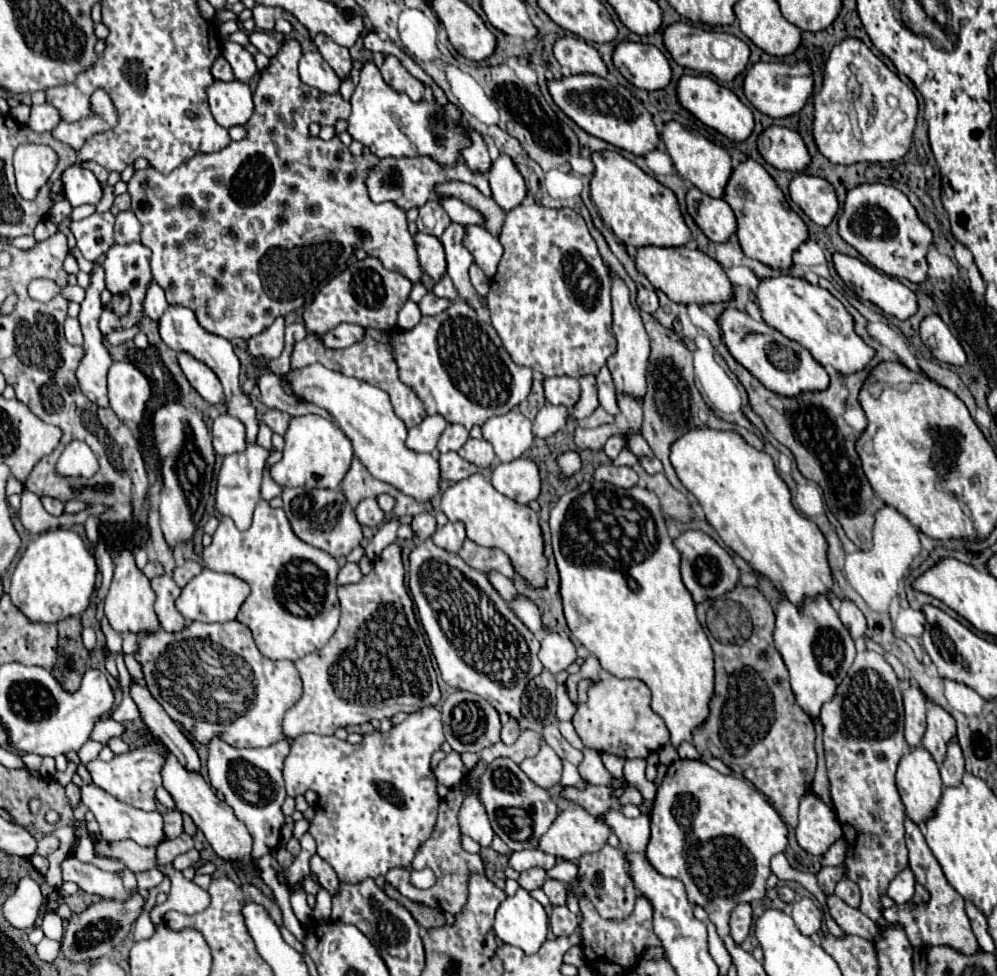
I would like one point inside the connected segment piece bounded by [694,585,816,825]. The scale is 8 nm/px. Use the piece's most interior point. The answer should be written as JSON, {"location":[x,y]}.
{"location":[756,727]}

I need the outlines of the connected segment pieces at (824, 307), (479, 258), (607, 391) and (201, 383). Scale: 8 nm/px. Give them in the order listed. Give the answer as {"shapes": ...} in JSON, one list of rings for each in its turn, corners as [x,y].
{"shapes":[[[[792,275],[764,277],[758,281],[754,295],[762,319],[788,339],[804,345],[824,367],[834,367],[834,371],[848,375],[864,369],[874,357],[874,349],[854,333],[854,321],[844,305],[820,285],[812,285]]],[[[468,225],[466,229],[466,249],[474,255],[474,263],[484,271],[484,275],[492,279],[502,257],[500,241],[478,225]]],[[[602,367],[602,371],[596,375],[596,381],[598,381],[598,401],[600,401],[600,407],[602,407],[606,413],[610,413],[612,417],[620,415],[616,391],[614,391],[612,377],[610,377],[608,367]]],[[[184,351],[178,353],[178,363],[184,371],[184,375],[188,377],[190,385],[210,403],[220,403],[224,399],[222,393],[222,385],[218,383],[218,377],[214,375],[214,371],[210,371],[210,367],[206,367],[202,361],[194,359],[192,355],[186,355]]]]}

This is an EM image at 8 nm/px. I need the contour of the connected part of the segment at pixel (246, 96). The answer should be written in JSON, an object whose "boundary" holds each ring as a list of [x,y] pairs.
{"boundary":[[[236,79],[230,83],[214,81],[208,91],[208,101],[214,121],[226,129],[246,125],[254,113],[250,87]]]}

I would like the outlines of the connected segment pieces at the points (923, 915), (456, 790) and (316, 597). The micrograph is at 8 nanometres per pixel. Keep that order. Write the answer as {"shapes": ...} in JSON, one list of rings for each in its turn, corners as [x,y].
{"shapes":[[[[906,819],[906,847],[910,851],[910,869],[920,885],[930,893],[930,899],[924,903],[904,903],[894,905],[890,909],[884,909],[886,919],[892,923],[900,923],[914,947],[934,947],[934,945],[946,945],[962,955],[974,955],[980,951],[978,941],[974,939],[974,933],[970,931],[970,921],[964,911],[964,899],[946,883],[946,877],[942,875],[942,869],[938,867],[938,861],[934,859],[932,851],[926,847],[922,829]]],[[[524,729],[518,737],[518,741],[514,745],[504,745],[502,741],[490,745],[490,747],[484,747],[482,751],[478,753],[462,753],[462,763],[464,763],[464,777],[458,785],[450,787],[448,795],[440,801],[440,811],[438,811],[438,823],[436,823],[436,829],[434,829],[434,835],[422,845],[422,851],[418,851],[418,855],[414,857],[414,863],[412,863],[412,869],[414,871],[422,871],[426,867],[430,867],[436,875],[436,883],[430,887],[430,889],[418,889],[412,885],[410,881],[410,873],[408,871],[402,871],[402,869],[390,869],[386,873],[386,881],[396,889],[400,891],[404,897],[408,897],[410,901],[414,903],[422,903],[426,907],[432,907],[432,909],[438,909],[442,913],[452,913],[452,915],[460,915],[464,911],[464,905],[468,901],[468,879],[472,873],[480,873],[484,875],[486,869],[484,869],[484,863],[480,859],[480,855],[470,855],[462,849],[462,833],[458,829],[458,811],[460,811],[460,805],[462,801],[472,793],[472,791],[480,791],[480,777],[484,775],[486,767],[498,759],[498,757],[508,757],[516,763],[522,763],[524,759],[528,757],[534,757],[538,751],[540,751],[540,745],[542,745],[542,735],[534,729]]],[[[262,499],[246,531],[240,531],[230,517],[222,517],[212,535],[212,545],[202,553],[202,561],[204,555],[208,569],[232,573],[250,583],[252,593],[236,619],[250,627],[264,657],[296,661],[326,645],[334,635],[340,619],[336,597],[338,563],[324,551],[302,543],[282,509],[272,509]]]]}

